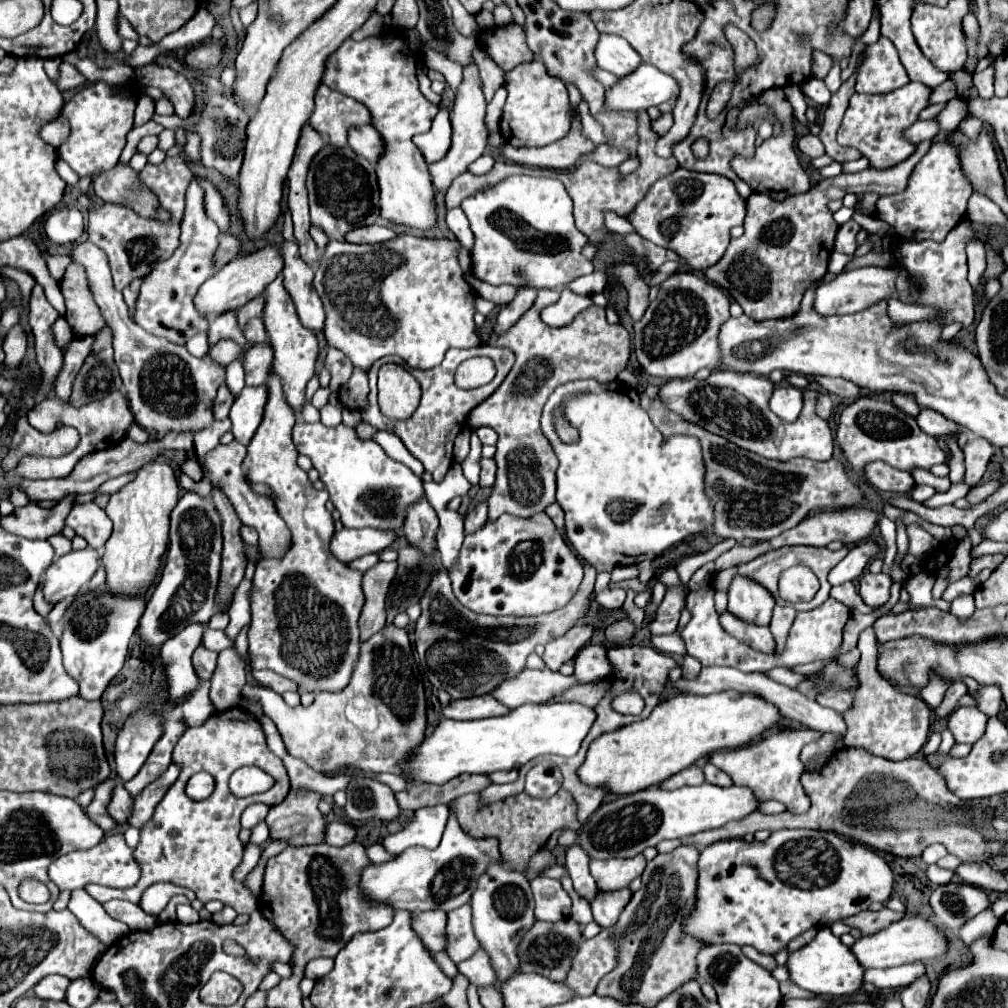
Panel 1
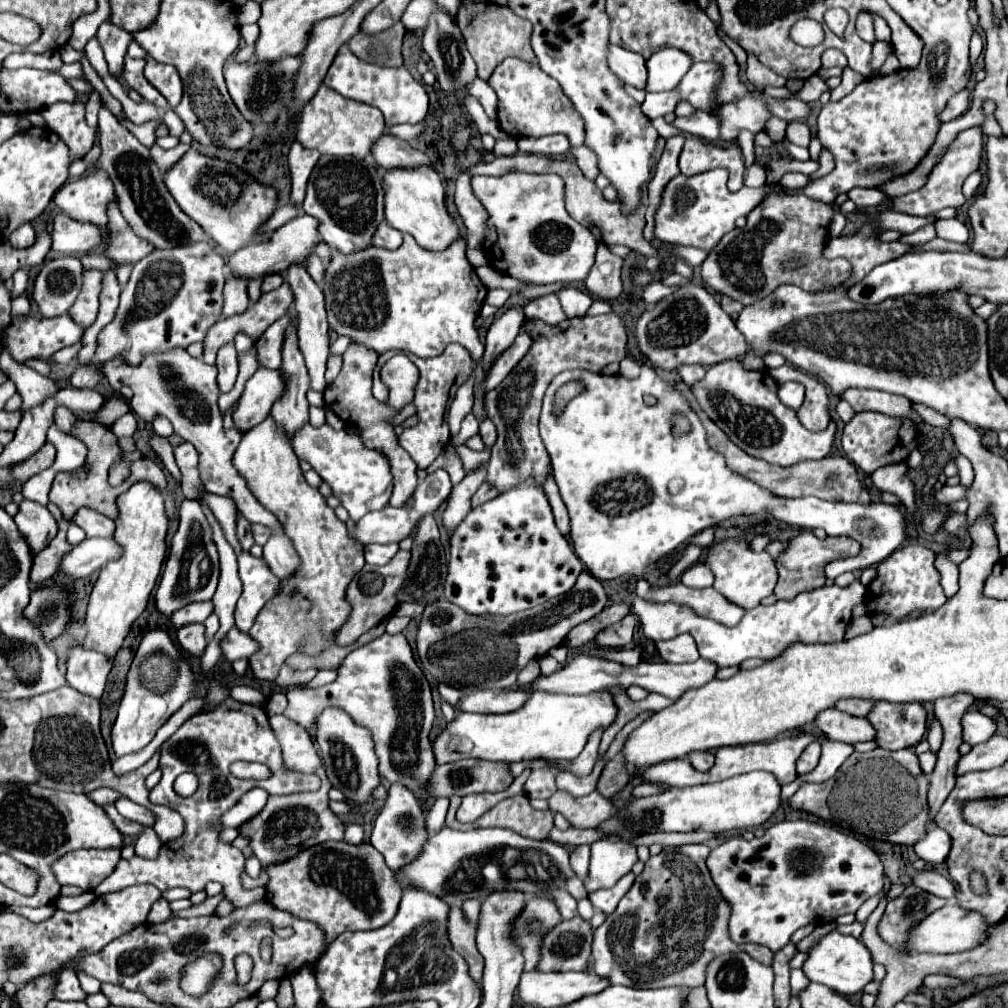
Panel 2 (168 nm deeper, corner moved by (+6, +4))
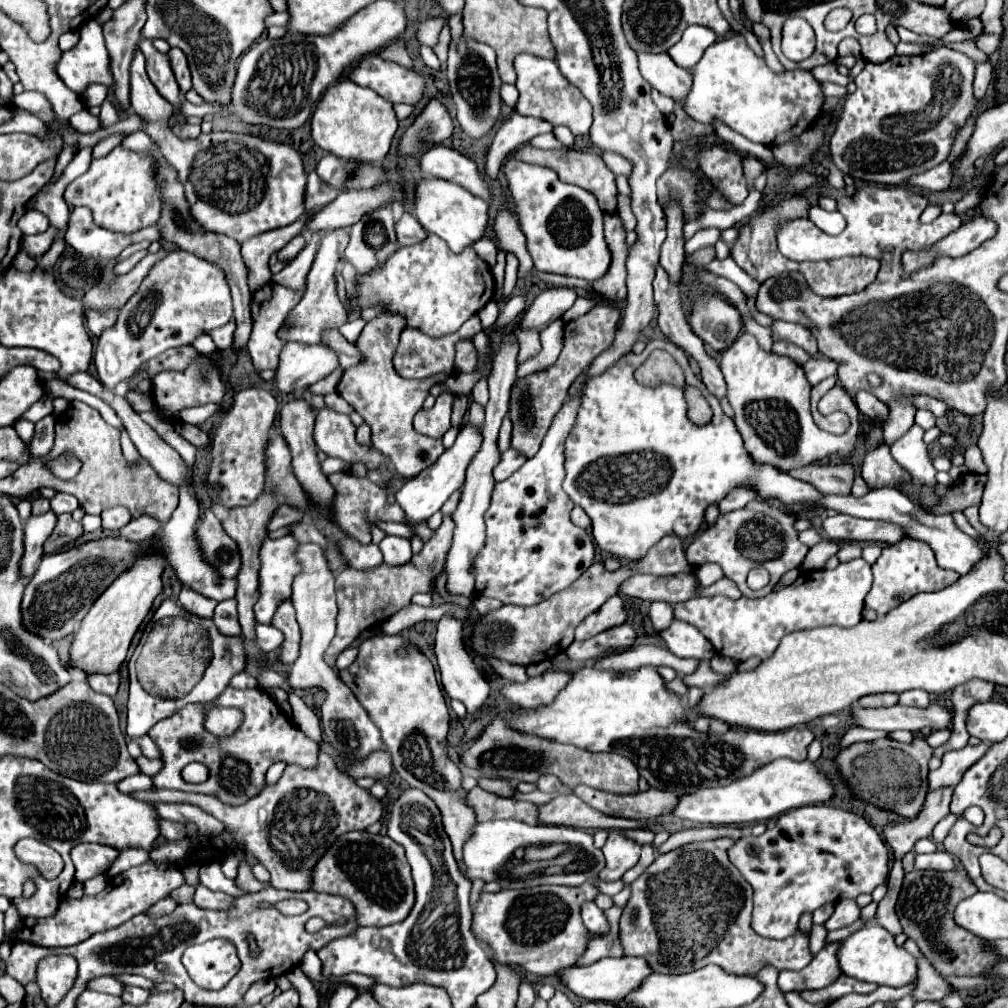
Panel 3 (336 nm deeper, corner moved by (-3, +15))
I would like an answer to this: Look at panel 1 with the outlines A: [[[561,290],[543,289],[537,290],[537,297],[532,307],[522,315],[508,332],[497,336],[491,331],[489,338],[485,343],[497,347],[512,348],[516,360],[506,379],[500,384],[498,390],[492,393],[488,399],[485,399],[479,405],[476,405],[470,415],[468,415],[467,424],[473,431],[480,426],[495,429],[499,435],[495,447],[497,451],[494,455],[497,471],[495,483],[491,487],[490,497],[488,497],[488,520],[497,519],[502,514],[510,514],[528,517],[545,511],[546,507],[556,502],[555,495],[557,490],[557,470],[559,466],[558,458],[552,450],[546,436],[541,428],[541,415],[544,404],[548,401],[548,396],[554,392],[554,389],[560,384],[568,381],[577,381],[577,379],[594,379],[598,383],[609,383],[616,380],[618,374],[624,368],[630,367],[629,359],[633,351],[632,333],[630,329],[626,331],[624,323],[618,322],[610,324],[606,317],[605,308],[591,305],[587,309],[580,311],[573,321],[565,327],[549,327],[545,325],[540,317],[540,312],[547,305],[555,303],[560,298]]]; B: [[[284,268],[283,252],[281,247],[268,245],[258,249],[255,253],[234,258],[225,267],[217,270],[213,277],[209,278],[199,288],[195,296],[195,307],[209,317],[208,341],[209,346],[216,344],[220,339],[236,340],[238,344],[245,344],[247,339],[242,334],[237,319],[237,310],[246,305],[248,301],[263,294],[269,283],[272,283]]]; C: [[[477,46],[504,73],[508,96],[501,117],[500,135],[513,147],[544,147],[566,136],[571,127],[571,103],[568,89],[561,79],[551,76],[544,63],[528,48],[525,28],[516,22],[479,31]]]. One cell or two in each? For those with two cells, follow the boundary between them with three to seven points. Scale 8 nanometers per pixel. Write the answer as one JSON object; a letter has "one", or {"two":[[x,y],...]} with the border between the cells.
{"A":"one","B":{"two":[[236,310],[224,310],[209,318]]},"C":{"two":[[535,59],[517,64],[505,72]]}}

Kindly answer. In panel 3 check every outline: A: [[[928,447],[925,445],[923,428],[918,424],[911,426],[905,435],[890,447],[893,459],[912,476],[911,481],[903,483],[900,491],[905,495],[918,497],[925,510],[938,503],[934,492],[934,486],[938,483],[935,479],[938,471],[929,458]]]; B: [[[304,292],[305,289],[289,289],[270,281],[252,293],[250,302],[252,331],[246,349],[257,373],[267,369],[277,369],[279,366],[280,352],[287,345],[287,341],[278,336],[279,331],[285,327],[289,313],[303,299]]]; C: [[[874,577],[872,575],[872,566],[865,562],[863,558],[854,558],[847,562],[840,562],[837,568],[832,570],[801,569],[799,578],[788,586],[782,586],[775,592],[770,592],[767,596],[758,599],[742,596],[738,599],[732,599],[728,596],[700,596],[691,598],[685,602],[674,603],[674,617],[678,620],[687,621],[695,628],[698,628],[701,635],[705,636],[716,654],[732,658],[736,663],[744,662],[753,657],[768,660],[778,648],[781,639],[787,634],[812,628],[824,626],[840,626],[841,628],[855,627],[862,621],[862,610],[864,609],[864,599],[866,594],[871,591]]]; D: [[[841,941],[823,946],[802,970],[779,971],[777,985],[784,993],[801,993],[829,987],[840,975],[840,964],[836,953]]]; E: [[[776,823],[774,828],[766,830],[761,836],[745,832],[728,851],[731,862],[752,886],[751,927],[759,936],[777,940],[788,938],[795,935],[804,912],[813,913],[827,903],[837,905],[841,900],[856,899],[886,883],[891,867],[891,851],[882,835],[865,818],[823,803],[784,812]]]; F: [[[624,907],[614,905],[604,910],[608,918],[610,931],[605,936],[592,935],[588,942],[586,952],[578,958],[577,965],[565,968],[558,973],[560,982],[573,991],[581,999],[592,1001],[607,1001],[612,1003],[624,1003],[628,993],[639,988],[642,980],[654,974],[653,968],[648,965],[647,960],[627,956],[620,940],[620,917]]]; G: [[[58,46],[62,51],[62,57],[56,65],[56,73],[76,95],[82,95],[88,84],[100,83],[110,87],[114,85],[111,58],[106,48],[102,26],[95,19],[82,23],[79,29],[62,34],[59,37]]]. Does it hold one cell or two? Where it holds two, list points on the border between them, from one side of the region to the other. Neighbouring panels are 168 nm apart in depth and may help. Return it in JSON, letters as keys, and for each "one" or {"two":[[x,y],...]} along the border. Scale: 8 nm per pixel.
{"A":"one","B":"one","C":"one","D":"one","E":"one","F":{"two":[[625,955],[620,957],[602,957],[587,965],[577,965]]},"G":{"two":[[79,29],[79,39],[76,44],[62,52]]}}

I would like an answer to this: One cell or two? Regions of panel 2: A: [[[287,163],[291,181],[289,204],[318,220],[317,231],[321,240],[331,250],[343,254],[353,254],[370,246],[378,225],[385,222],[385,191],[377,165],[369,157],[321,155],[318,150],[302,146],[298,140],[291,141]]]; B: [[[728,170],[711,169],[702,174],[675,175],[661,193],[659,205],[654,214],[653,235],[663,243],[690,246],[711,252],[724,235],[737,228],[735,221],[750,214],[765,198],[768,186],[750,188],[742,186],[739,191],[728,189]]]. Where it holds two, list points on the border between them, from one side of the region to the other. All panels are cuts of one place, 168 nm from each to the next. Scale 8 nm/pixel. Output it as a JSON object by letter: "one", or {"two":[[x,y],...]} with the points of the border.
{"A":{"two":[[321,155],[315,162],[307,179],[301,207]]},"B":"one"}

